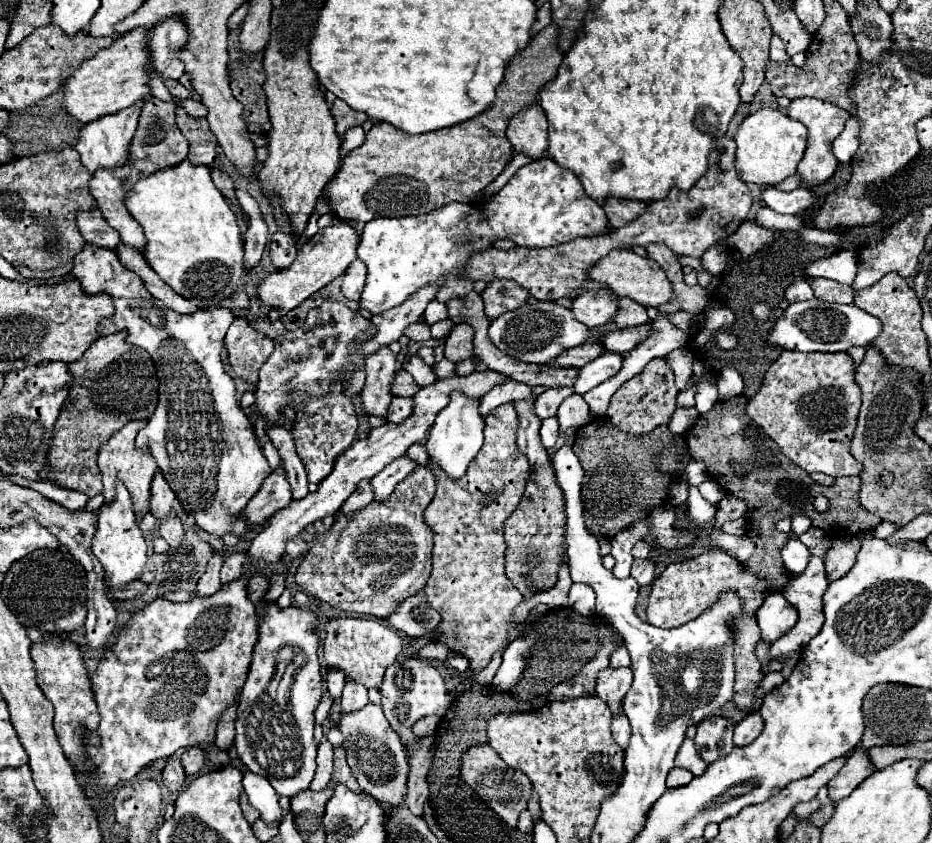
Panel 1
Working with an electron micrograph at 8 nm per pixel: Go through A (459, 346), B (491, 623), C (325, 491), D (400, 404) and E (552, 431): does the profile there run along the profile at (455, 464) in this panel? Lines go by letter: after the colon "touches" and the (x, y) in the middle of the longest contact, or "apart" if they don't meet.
A: apart
B: touches (470, 461)
C: touches (446, 405)
D: apart
E: apart

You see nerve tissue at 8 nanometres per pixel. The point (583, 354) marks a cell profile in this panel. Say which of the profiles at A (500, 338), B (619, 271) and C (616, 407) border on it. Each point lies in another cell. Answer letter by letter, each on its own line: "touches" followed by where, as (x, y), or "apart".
A: touches (563, 351)
B: apart
C: apart

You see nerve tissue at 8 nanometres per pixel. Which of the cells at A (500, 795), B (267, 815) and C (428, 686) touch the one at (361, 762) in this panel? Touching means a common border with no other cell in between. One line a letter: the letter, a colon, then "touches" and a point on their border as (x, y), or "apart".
A: apart
B: apart
C: touches (390, 725)

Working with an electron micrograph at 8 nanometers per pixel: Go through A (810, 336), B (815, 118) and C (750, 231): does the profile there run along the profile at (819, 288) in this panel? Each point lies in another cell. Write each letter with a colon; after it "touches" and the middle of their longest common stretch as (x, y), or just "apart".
A: touches (832, 302)
B: apart
C: apart

